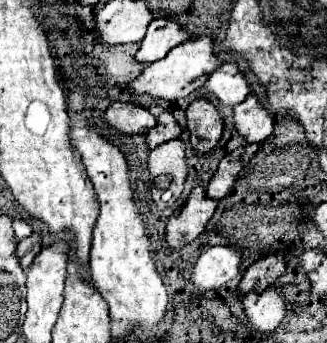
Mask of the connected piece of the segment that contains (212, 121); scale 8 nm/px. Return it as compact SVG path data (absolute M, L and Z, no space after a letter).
M200 98L186 110L186 128L190 130L190 144L194 152L206 154L222 136L222 118L208 100Z

